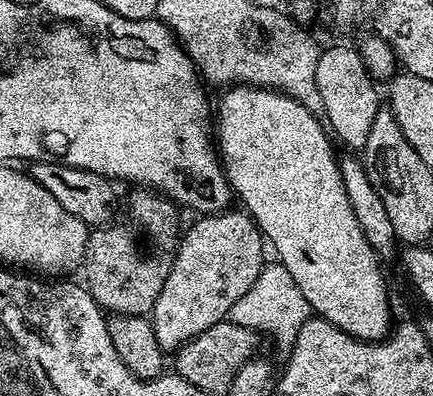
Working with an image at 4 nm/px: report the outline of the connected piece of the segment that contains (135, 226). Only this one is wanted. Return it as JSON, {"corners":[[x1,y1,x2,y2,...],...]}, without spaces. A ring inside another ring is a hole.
{"corners":[[135,188,127,198,127,222,116,221,114,224,92,229,87,236,83,265,82,281,93,300,104,311,114,314,150,315,157,304,157,296,161,296,161,288,165,288,165,276,169,276,169,268,175,259,175,250,179,247,181,225,179,226,180,207,170,198,150,189]]}

